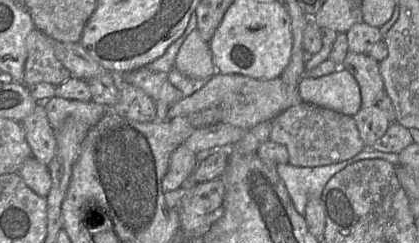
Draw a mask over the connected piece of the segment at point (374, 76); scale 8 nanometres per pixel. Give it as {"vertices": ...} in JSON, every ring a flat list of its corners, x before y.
{"vertices":[[348,51,341,68,349,71,356,79,362,98,361,107,377,105,385,92,379,62,368,54]]}

